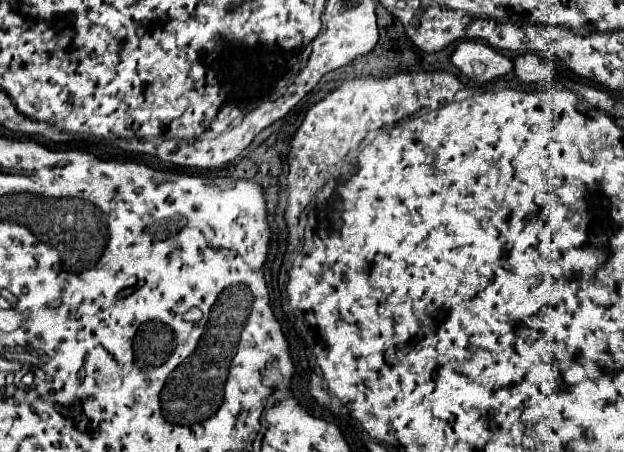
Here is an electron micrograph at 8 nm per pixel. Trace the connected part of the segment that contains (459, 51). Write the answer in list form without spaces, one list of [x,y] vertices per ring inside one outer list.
[[[464,40],[450,56],[452,64],[470,80],[488,82],[512,70],[512,60],[490,44]]]

